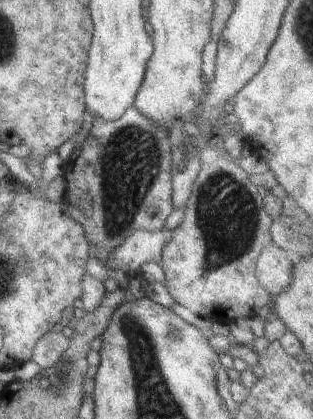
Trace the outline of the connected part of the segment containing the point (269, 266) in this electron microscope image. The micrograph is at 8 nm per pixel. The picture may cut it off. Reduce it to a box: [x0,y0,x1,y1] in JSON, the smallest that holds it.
[255,242,293,298]

